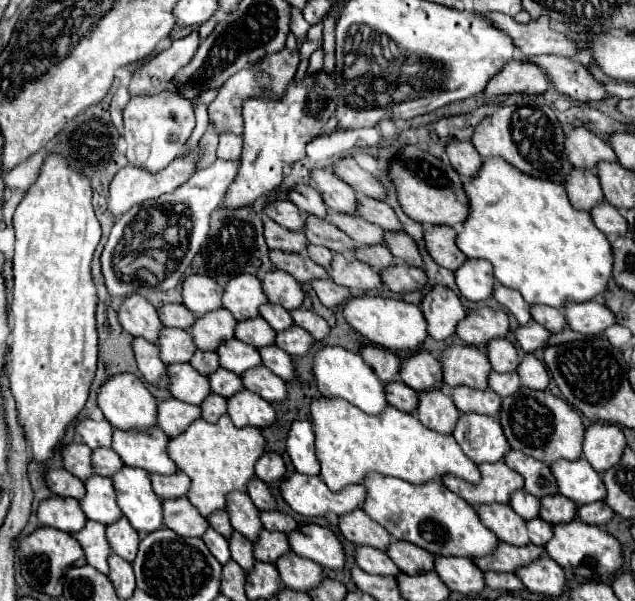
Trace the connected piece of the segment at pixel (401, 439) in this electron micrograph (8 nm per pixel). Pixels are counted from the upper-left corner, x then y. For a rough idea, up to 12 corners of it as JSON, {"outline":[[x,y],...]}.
{"outline":[[316,399],[320,477],[480,481],[452,435],[388,407]]}

